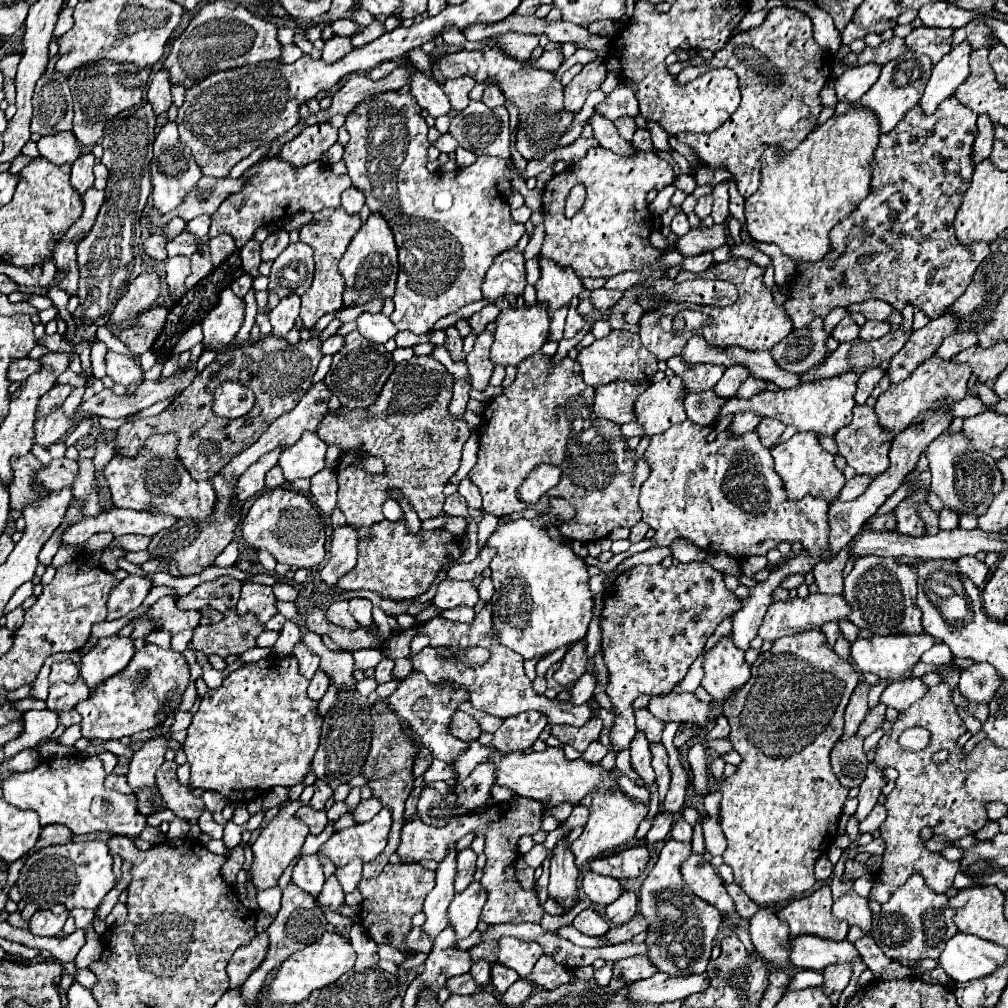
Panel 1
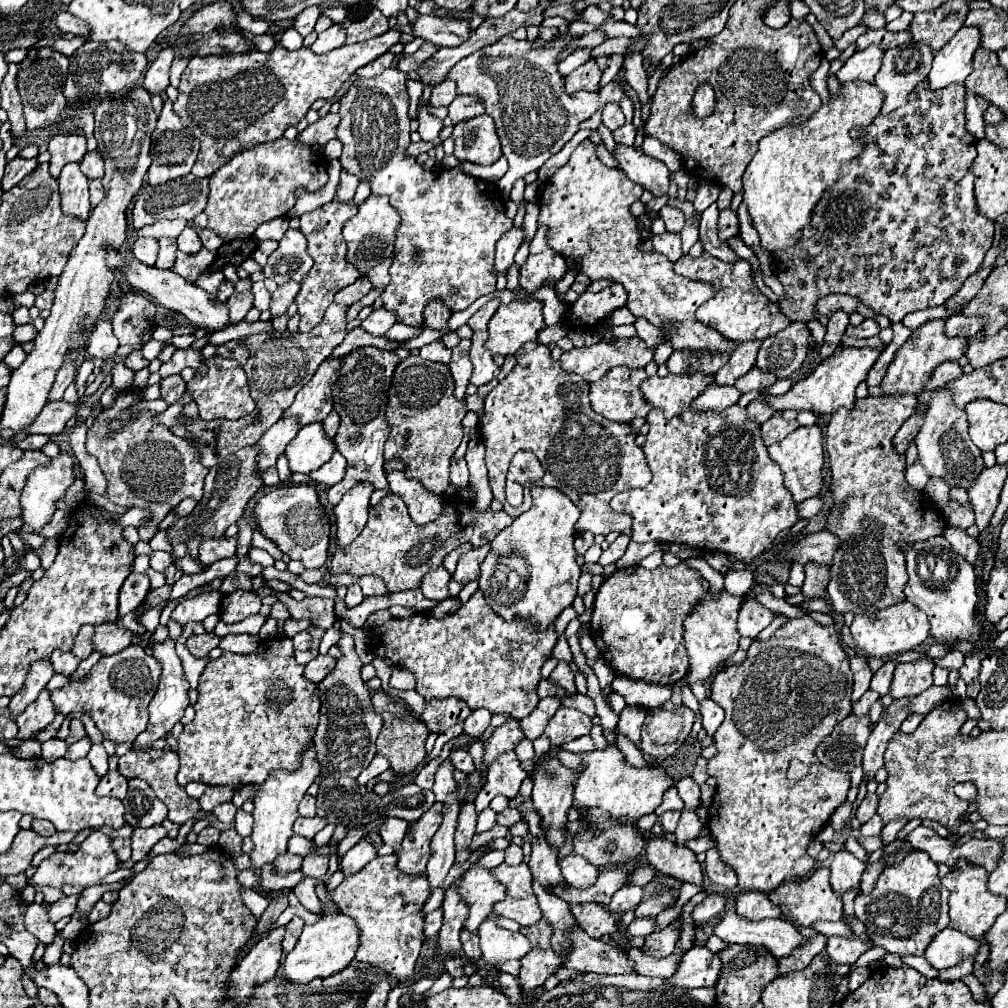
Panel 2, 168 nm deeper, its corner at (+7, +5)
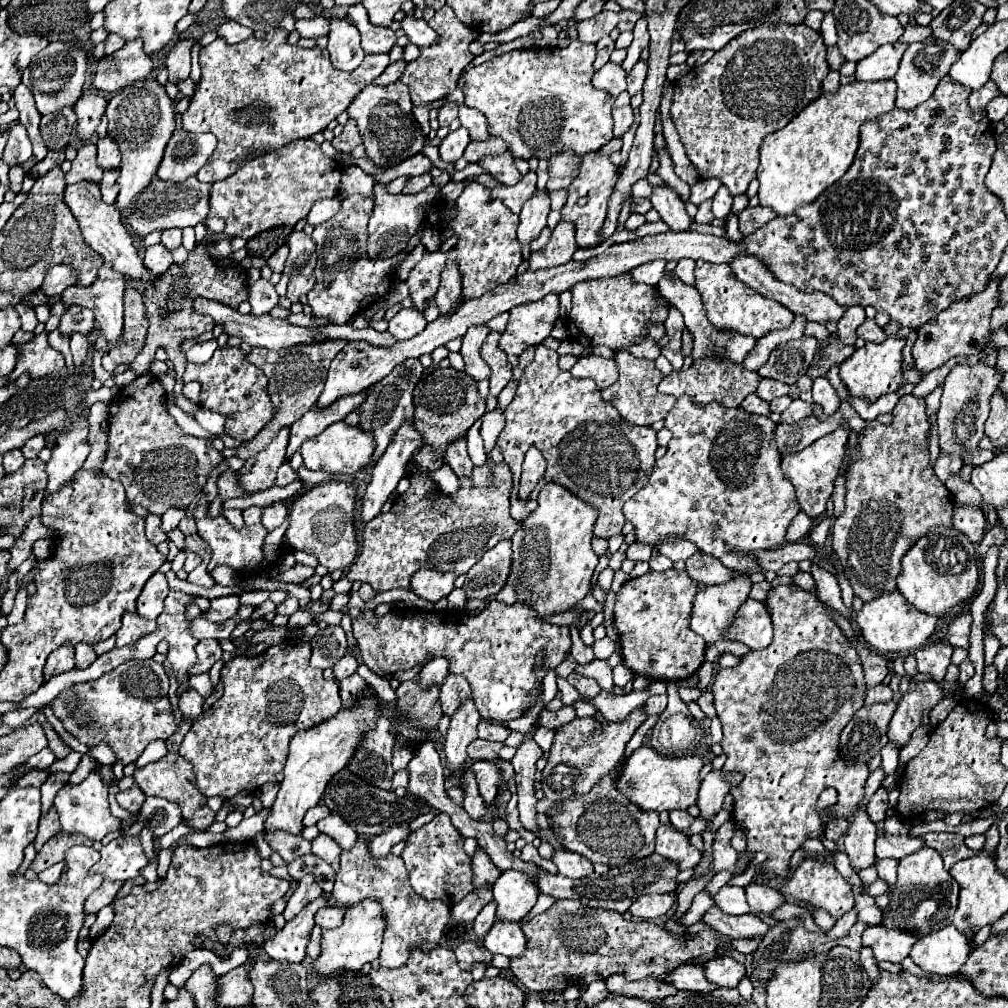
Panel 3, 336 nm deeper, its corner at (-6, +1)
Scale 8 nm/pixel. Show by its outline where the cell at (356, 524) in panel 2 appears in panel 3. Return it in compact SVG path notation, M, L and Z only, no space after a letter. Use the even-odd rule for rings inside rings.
M405 423L399 427L393 443L387 447L385 455L373 467L371 483L365 489L361 499L361 521L369 523L377 517L389 499L391 491L395 491L399 479L405 475L405 465L413 457L413 453L421 447L421 435L413 429L413 423Z

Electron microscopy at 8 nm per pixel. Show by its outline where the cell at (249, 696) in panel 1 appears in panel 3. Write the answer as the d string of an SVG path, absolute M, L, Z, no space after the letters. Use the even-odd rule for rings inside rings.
M285 639L279 645L272 645L255 657L233 657L221 669L223 695L217 699L187 731L179 753L193 763L197 789L211 797L233 797L239 791L257 791L265 783L281 783L283 765L289 753L291 739L305 729L321 725L341 709L341 697L337 681L327 681L321 669L309 665L311 645L299 639Z

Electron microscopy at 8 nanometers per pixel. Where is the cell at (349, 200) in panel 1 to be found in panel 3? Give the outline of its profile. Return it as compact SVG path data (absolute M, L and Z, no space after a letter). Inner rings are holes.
M351 165L345 169L343 177L341 177L341 195L349 197L349 195L365 195L371 197L373 195L373 187L375 187L375 179L373 175L367 175L361 167Z

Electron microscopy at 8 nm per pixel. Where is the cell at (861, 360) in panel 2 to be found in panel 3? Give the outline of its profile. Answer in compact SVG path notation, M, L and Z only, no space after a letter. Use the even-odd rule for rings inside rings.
M891 335L883 343L865 343L865 347L855 349L855 353L839 365L839 375L841 375L849 395L861 397L861 399L873 403L883 393L897 391L905 383L903 373L901 373L901 349L903 349L903 345L905 345L905 339Z

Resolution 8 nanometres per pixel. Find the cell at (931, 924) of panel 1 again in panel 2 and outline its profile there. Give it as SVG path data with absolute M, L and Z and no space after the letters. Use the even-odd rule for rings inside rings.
M924 851L908 853L900 863L888 865L872 893L856 897L856 917L864 921L868 935L876 947L884 947L896 955L924 955L932 937L948 927L948 891L942 889L938 865Z

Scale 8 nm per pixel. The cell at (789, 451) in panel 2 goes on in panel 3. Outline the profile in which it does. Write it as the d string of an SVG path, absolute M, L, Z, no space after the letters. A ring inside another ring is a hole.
M835 429L833 433L817 439L815 443L805 447L803 451L785 455L781 461L783 473L795 485L795 493L797 493L797 501L801 505L801 511L805 511L813 519L817 519L825 511L825 503L833 493L835 477L839 475L839 469L843 467L843 461L845 461L847 437L849 437L847 429Z

